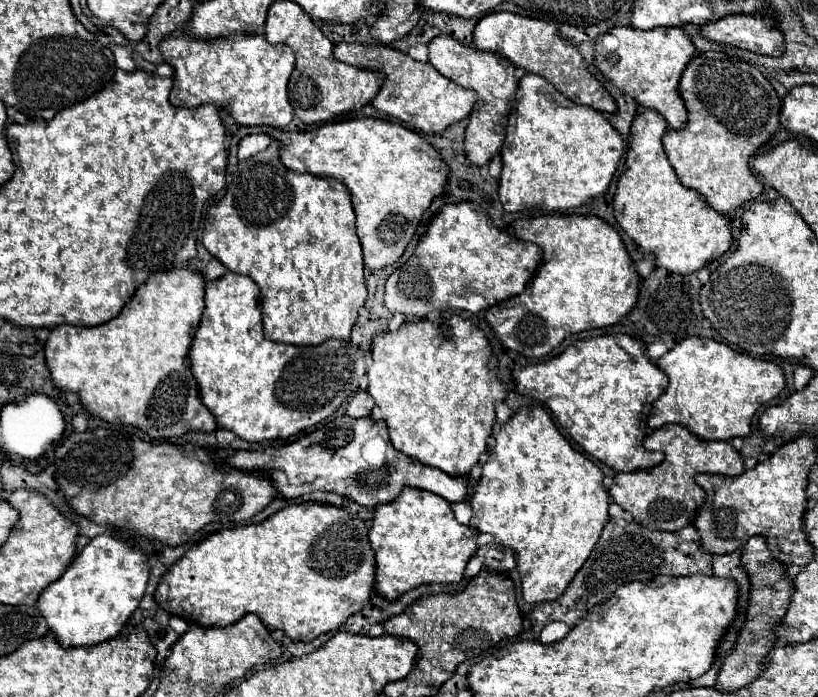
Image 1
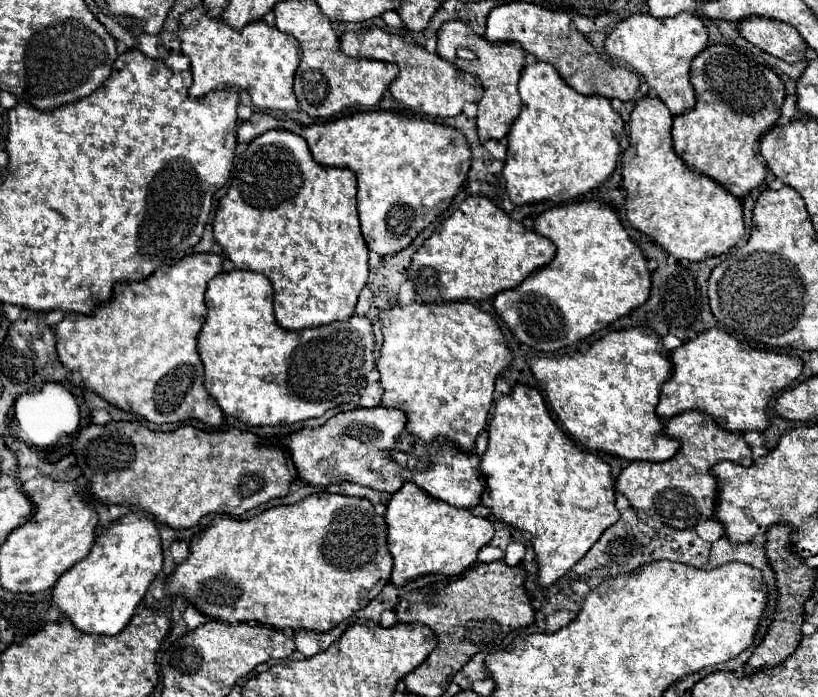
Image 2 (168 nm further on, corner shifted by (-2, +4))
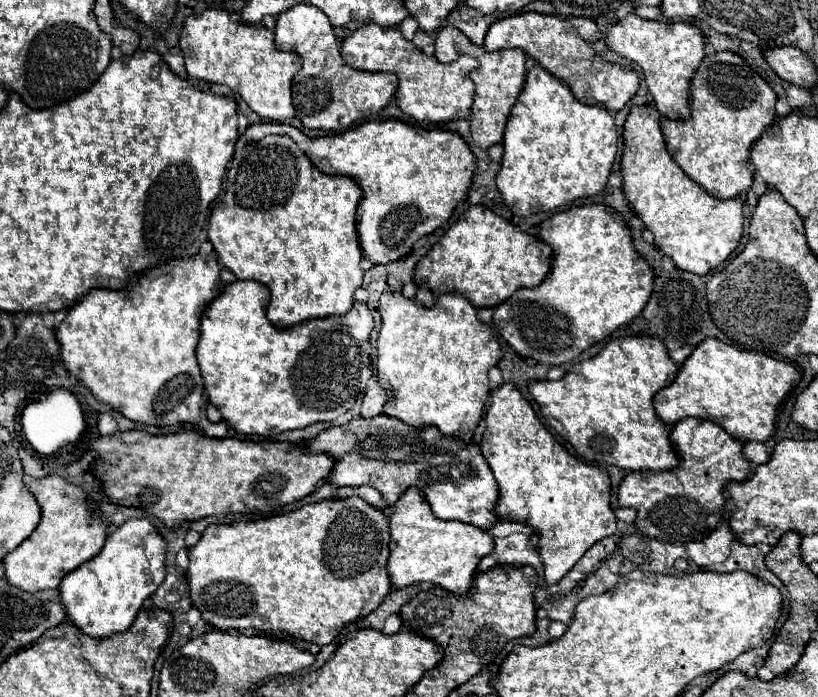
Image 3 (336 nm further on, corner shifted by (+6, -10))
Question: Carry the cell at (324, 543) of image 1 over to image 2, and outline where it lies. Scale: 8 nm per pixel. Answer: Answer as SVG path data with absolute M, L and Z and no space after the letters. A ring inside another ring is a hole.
M316 493L310 495L294 505L280 505L272 507L268 511L262 511L260 515L248 519L248 521L238 521L238 519L228 519L228 517L218 517L208 529L198 533L192 543L190 543L190 555L176 567L172 577L168 577L168 591L170 593L182 593L192 605L196 605L204 615L210 619L222 621L222 623L266 623L272 625L274 629L312 629L312 631L330 631L344 619L348 619L354 611L362 609L372 601L382 587L390 581L392 573L392 557L388 551L388 525L384 523L384 517L376 513L376 507L362 497L346 497L346 495L330 495L330 493Z

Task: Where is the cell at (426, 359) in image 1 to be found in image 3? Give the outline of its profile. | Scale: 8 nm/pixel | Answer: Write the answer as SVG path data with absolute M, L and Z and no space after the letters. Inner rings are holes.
M386 291L380 297L382 325L378 331L378 383L388 391L384 415L396 417L416 429L438 427L444 435L468 443L478 427L486 399L488 399L488 371L500 361L502 349L492 329L476 317L476 309L460 293L440 295L434 307L420 307L412 299L396 291Z

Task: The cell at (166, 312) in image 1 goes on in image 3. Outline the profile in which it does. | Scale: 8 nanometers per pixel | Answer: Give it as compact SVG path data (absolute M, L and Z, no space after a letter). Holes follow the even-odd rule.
M188 257L188 259L174 259L168 261L158 275L142 275L142 285L138 279L134 279L130 283L130 287L122 289L122 291L114 291L114 289L94 289L90 291L80 303L76 303L66 319L60 323L56 337L62 349L62 363L64 369L78 379L78 383L82 383L84 387L90 389L90 393L100 401L110 405L114 411L120 411L126 419L142 423L142 425L154 425L154 427L172 427L172 425L180 425L180 423L192 423L198 425L208 437L226 437L228 435L228 425L224 421L220 423L210 423L206 419L206 401L204 401L204 383L202 383L202 375L200 375L200 367L196 361L196 345L198 345L198 337L200 337L200 315L206 309L206 305L222 291L223 284L220 280L220 267L216 258Z

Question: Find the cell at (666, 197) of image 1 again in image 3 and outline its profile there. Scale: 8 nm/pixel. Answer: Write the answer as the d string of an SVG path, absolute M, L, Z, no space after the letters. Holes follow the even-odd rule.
M640 105L630 109L628 119L624 123L624 151L622 151L620 171L622 171L622 191L632 211L640 217L646 229L652 231L654 245L666 257L670 257L676 263L676 267L696 275L704 275L712 271L714 267L718 267L720 263L724 263L732 255L732 251L738 247L742 237L742 223L744 223L742 201L740 199L722 201L708 195L696 181L692 181L676 165L676 161L666 151L662 129L660 129L660 113L656 111L656 107Z

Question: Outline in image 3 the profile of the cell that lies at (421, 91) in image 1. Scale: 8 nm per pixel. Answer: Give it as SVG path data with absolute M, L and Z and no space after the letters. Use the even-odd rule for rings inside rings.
M368 23L346 37L342 45L342 59L352 69L364 71L388 71L398 77L396 103L402 113L416 121L446 123L456 119L468 119L474 101L474 83L469 77L472 69L478 66L473 57L460 57L448 65L438 63L434 57L426 57L410 41L406 41L396 27L376 27Z

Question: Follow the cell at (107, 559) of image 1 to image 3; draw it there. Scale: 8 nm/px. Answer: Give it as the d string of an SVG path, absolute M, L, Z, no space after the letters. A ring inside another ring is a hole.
M130 519L120 525L112 535L108 535L102 551L68 573L60 583L60 603L64 603L64 611L68 611L68 621L88 637L106 639L130 629L136 613L140 611L142 603L158 589L158 585L166 577L164 569L164 553L166 541L156 531L156 527L148 519Z

